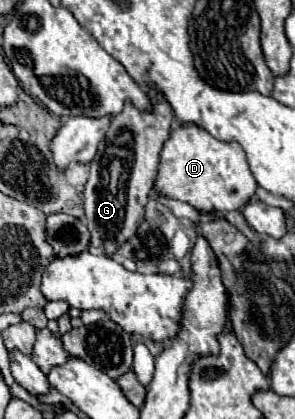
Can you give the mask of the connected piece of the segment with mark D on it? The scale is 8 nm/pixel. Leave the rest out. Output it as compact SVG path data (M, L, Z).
M179 125L171 129L159 155L159 171L155 179L157 195L185 201L197 211L227 213L245 207L255 189L257 181L237 143L223 143L197 125Z

